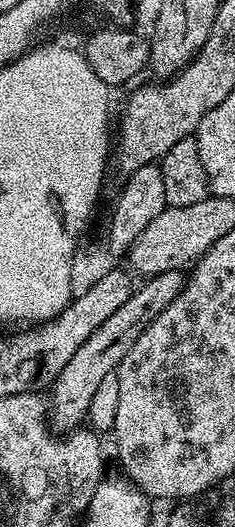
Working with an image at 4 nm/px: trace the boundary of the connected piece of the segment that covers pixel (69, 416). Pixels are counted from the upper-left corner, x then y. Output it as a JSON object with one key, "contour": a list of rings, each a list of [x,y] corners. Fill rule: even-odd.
{"contour":[[[177,269],[176,271],[160,271],[156,276],[143,280],[135,288],[128,303],[124,303],[124,307],[120,307],[120,311],[115,311],[109,319],[104,319],[104,323],[96,327],[96,331],[83,343],[80,351],[76,351],[76,355],[68,359],[68,364],[54,380],[52,390],[48,395],[50,425],[55,432],[67,432],[85,422],[96,387],[100,387],[101,381],[107,375],[116,372],[118,364],[124,359],[124,355],[128,355],[128,351],[132,351],[132,343],[140,339],[148,323],[152,323],[152,319],[156,319],[156,315],[160,315],[160,311],[164,311],[164,307],[168,307],[168,303],[172,303],[176,295],[180,295],[180,291],[184,291],[186,279],[187,274]]]}

